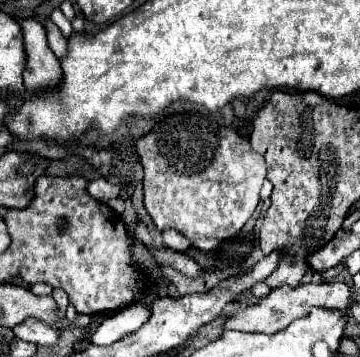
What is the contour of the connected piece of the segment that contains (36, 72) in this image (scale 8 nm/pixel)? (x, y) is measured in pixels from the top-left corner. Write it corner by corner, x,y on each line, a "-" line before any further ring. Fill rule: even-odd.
18,19
18,23
24,33
26,49
26,89
48,87
48,83
56,83
56,79
60,79
60,61
48,47
44,27
36,19

